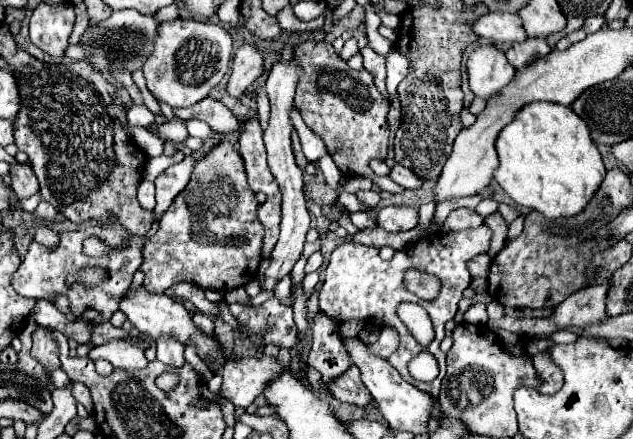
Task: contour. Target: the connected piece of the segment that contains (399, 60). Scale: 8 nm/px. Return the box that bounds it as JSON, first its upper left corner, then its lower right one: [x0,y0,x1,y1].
[386,49,410,97]

